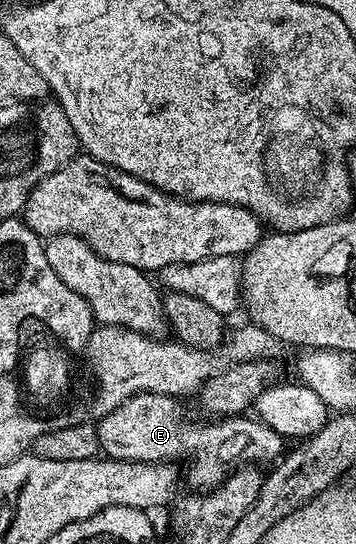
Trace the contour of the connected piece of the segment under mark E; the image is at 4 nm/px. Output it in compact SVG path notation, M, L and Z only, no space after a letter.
M150 392L134 394L128 401L122 402L117 409L111 410L110 414L95 421L100 452L110 460L136 461L142 464L180 462L180 459L184 459L188 463L188 484L192 487L189 489L197 493L217 488L227 478L228 473L243 461L240 460L243 456L248 459L245 461L249 465L264 466L267 460L279 461L286 452L285 437L279 436L277 432L270 430L270 426L266 426L251 415L241 414L213 420L204 418L204 421L184 420L184 412L176 404L179 404L177 397L166 394Z

